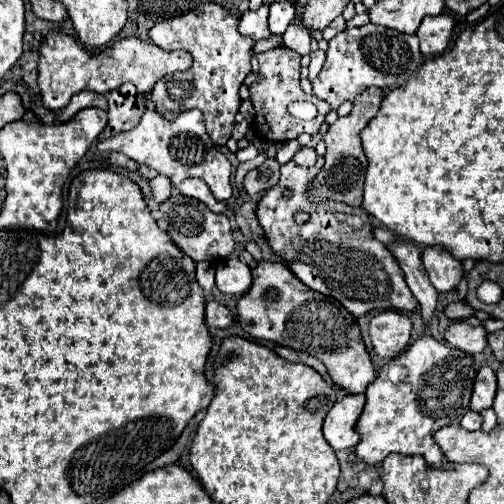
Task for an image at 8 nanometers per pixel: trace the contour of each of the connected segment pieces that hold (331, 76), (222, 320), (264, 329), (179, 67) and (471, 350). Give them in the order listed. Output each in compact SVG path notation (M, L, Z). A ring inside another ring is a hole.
M377 24L345 28L333 40L329 40L327 60L319 76L313 80L313 94L337 110L343 102L353 102L371 86L397 88L405 84L417 74L421 64L423 56L419 52L419 38L415 34L403 34Z
M207 302L205 324L207 324L207 328L227 328L233 324L233 314L227 306L223 306L219 302Z
M259 262L253 268L253 286L237 300L241 328L259 340L271 340L279 346L307 352L319 358L331 380L349 394L365 394L365 388L377 378L371 358L365 350L357 320L337 300L307 288L285 262ZM267 288L277 288L277 300L263 300Z
M47 32L41 42L39 58L39 88L43 96L43 106L49 110L61 110L69 104L71 96L83 90L93 90L107 94L117 90L123 82L133 82L139 92L149 94L153 86L167 74L185 72L191 66L191 54L187 50L161 50L151 42L143 42L135 36L115 42L111 48L85 50L73 36L63 32Z
M453 322L447 330L445 330L445 342L453 348L459 348L467 354L477 354L483 352L483 348L487 346L487 332L483 326L469 326L465 322Z

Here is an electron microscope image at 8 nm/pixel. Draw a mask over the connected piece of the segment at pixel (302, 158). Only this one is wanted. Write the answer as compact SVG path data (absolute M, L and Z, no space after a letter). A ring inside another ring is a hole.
M299 148L299 152L293 158L299 166L313 166L317 162L317 152L313 148Z

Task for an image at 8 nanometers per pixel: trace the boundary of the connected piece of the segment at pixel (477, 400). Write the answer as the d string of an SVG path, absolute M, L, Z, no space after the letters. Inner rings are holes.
M483 366L477 372L475 384L473 384L473 394L471 394L471 404L469 408L479 412L483 408L491 408L493 398L497 392L497 380L495 380L495 372L489 366Z

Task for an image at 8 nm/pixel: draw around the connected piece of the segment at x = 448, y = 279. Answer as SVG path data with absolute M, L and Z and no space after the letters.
M441 246L425 248L421 254L423 266L429 274L431 284L437 288L437 292L449 292L453 290L459 280L463 278L463 268L461 262L449 256L449 252Z

